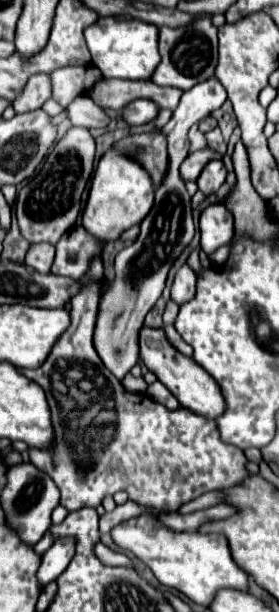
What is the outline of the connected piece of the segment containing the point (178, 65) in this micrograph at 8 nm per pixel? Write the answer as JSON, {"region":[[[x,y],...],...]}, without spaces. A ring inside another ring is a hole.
{"region":[[[196,16],[190,24],[168,28],[158,28],[158,48],[160,48],[160,64],[152,76],[152,82],[158,86],[172,86],[180,90],[190,90],[190,86],[204,82],[206,78],[214,76],[214,68],[218,62],[218,40],[216,40],[216,26],[212,24],[210,16]]]}

